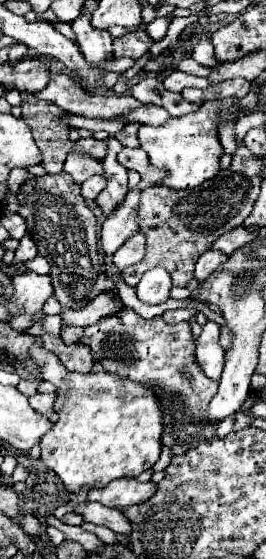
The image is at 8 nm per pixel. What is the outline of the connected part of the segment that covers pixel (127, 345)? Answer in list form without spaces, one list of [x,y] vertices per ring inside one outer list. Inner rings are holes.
[[[122,307],[116,315],[104,317],[96,325],[86,327],[80,341],[90,345],[104,371],[154,389],[164,415],[162,443],[170,447],[172,455],[182,455],[216,435],[218,423],[210,423],[210,419],[206,419],[206,407],[216,395],[218,383],[214,379],[206,379],[198,367],[190,323],[168,325],[160,317],[142,319],[132,309]],[[182,373],[188,373],[190,377],[184,377]]]

